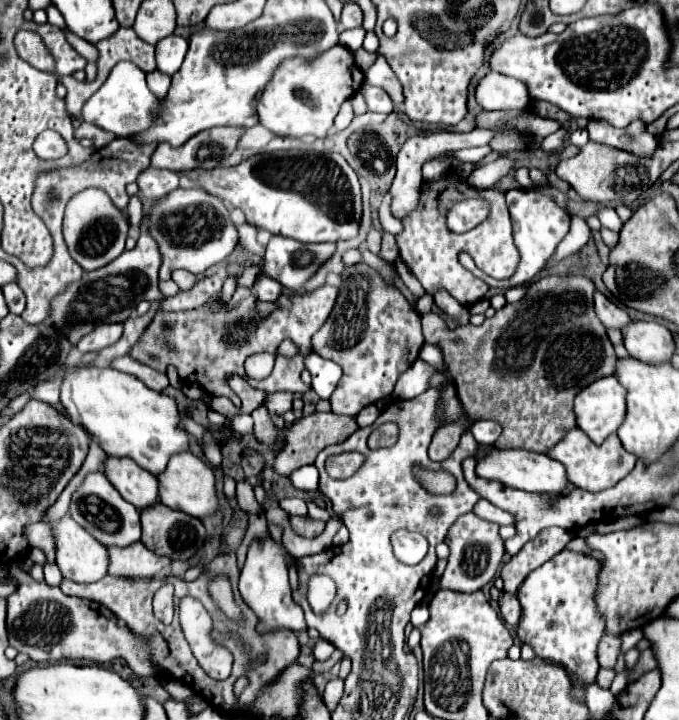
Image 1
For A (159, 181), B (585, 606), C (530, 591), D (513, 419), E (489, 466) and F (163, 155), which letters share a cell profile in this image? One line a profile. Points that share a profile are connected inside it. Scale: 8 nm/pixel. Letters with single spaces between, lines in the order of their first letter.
A
B C
D
E
F

